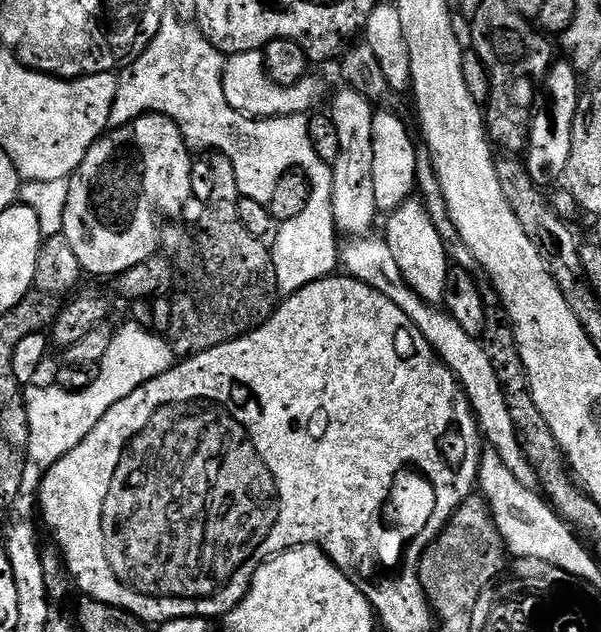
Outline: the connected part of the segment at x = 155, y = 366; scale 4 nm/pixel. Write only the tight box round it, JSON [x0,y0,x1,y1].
[21,321,175,496]

